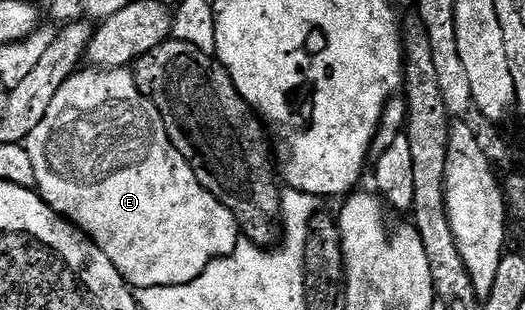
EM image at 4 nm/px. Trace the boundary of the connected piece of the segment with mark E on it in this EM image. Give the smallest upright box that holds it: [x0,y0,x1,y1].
[25,68,240,288]

